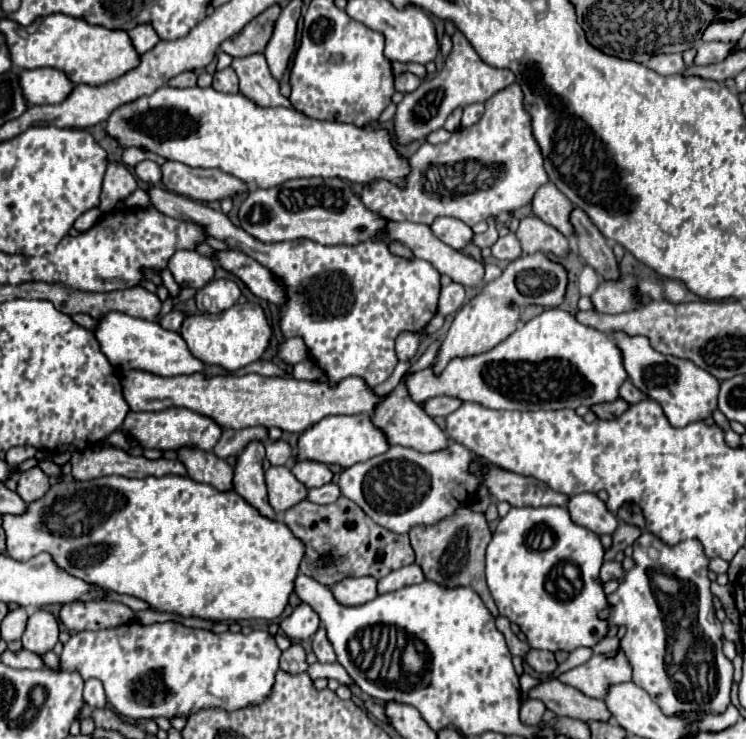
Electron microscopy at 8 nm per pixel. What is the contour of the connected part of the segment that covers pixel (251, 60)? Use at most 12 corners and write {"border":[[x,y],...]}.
{"border":[[264,55],[232,61],[240,93],[260,107],[292,107]]}

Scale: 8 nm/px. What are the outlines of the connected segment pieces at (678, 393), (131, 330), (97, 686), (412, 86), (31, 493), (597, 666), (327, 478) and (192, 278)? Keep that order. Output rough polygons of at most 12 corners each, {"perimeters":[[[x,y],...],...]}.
{"perimeters":[[[614,333],[632,383],[672,427],[718,409],[720,381]],[[110,311],[92,333],[118,371],[192,375],[184,339]],[[98,679],[84,683],[84,701],[90,707],[106,707],[104,687]],[[410,71],[394,79],[394,89],[412,93],[420,85],[420,79]],[[40,467],[20,473],[16,491],[26,503],[44,497],[50,479]],[[618,649],[592,655],[558,679],[588,697],[604,699],[610,685],[632,679]],[[298,461],[292,473],[308,489],[330,483],[334,473],[316,461]],[[176,251],[168,269],[182,287],[200,289],[214,277],[214,261]]]}

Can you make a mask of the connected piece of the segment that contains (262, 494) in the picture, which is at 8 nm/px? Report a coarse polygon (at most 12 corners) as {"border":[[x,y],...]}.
{"border":[[250,443],[234,467],[234,491],[276,519],[264,483],[264,445]]}

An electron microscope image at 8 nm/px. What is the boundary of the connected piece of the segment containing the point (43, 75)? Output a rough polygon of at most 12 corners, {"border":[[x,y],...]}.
{"border":[[22,71],[30,105],[64,101],[74,85],[62,71]]}

